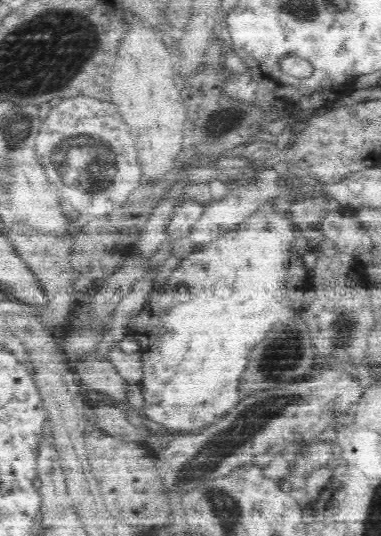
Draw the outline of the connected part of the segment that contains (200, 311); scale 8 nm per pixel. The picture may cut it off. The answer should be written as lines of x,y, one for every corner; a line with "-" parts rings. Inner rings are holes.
277,194
265,202
257,202
259,206
251,210
251,214
245,216
241,222
233,224
233,230
221,233
219,238
213,238
213,242
205,242
200,248
194,248
177,268
179,280
171,282
171,290
177,290
173,298
167,298
169,290
159,293
161,296
154,293
154,297
149,298
138,315
130,318
127,333
133,334
139,344
147,340
145,350
149,356
145,356
143,360
143,388
147,392
146,416
153,420
153,424
165,424
171,432
189,432
214,424
225,416
243,395
239,378
242,378
253,346
265,338
275,322
295,312
295,304
287,298
287,288
281,288
281,284
301,284
307,276
303,256
293,252
293,242
307,234
307,238
314,238
319,246
319,240
325,240
325,237
318,227
309,226
303,231
297,229
289,210
279,212
275,209
275,198

